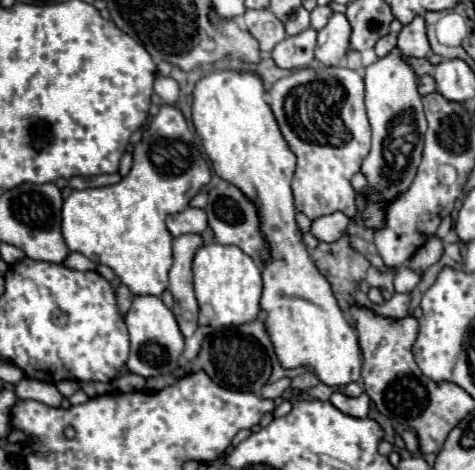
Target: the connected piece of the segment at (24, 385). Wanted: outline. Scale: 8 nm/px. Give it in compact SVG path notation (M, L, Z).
M24 377L16 385L16 395L18 395L18 399L24 399L24 401L32 399L32 401L44 403L48 407L60 407L60 403L62 403L62 395L54 383L42 383L42 381L30 379L30 377Z

